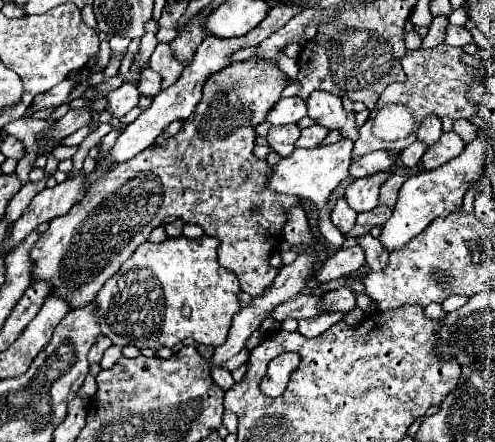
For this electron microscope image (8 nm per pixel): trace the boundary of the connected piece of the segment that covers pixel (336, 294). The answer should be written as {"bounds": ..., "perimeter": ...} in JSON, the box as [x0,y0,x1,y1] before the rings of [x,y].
{"bounds":[323,283,357,311],"perimeter":[[[347,283],[345,287],[333,289],[325,293],[325,309],[323,311],[353,311],[357,307],[357,291]]]}

